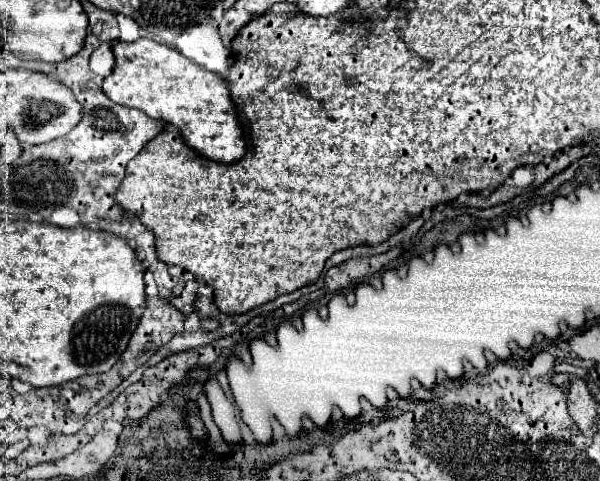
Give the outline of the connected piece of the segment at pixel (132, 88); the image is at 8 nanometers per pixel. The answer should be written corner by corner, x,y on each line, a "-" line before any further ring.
139,37
133,43
113,43
113,53
115,53
115,67
113,73
109,77
105,77
103,81
103,91
107,91
107,97
111,97
111,101
119,103
119,105
127,105
127,107
135,107
141,109
143,113
147,113
153,119
161,119
165,123
171,123
175,127
179,127
189,143
189,147
193,147
197,153
201,153
203,157
217,161
217,163
235,163
245,155
245,137
243,137
243,129
237,117
237,109
235,103
231,99
231,91
229,91
229,83
213,73
207,71
205,67
189,61
187,57
183,57
177,49
157,43
149,37

